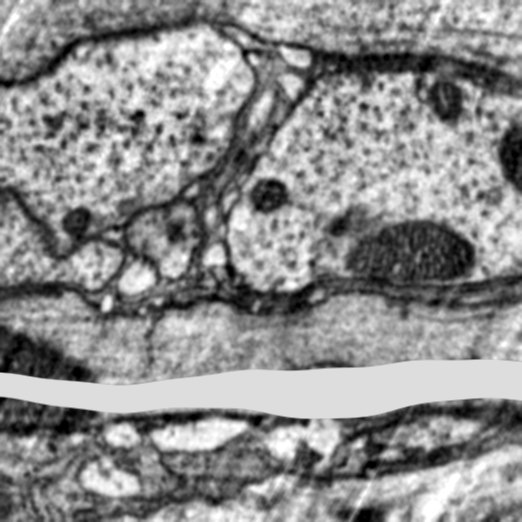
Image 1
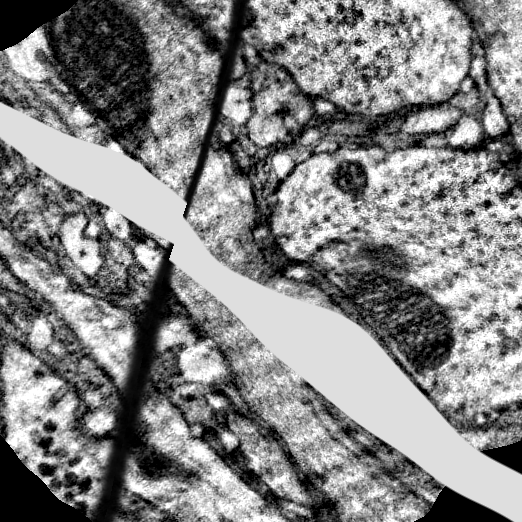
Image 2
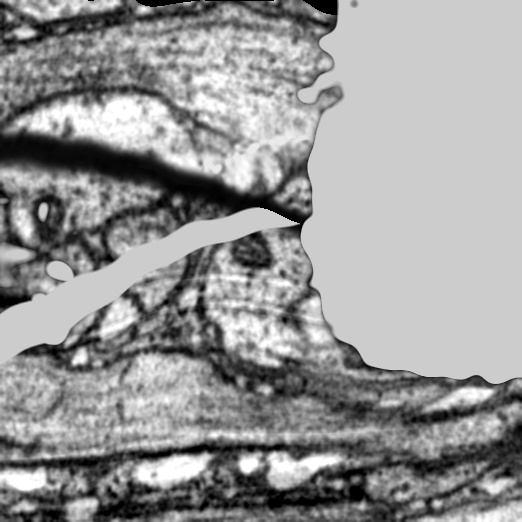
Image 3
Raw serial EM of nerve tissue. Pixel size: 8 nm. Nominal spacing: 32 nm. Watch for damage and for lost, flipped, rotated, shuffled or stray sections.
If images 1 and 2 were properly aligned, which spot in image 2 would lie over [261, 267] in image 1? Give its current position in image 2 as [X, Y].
[290, 213]

